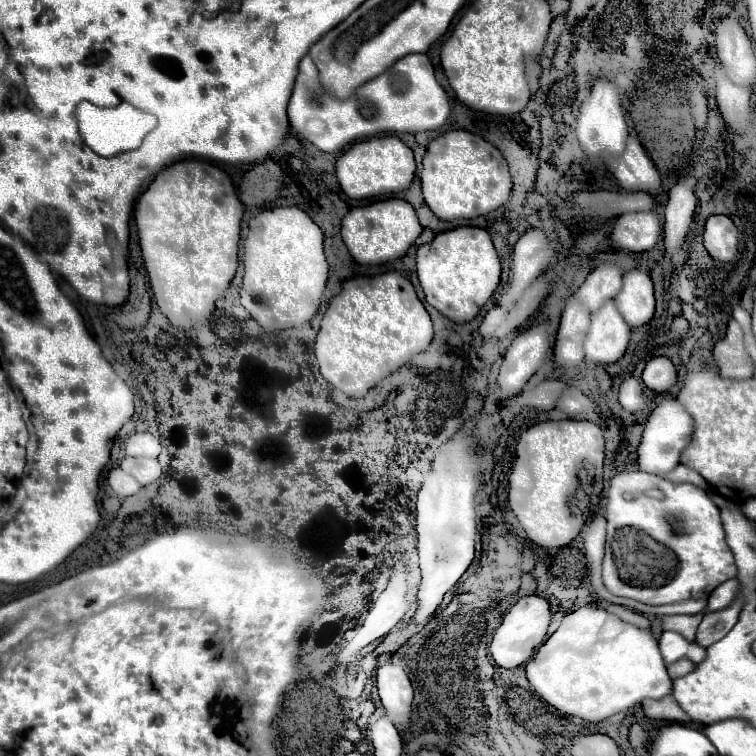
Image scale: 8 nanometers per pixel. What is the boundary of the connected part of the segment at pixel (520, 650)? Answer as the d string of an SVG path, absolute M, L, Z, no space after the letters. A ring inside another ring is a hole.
M524 596L524 598L520 598L504 614L502 624L496 630L494 640L490 644L490 654L496 660L496 664L502 666L502 668L508 668L508 670L526 664L534 656L534 650L546 640L550 618L552 618L552 612L550 612L550 606L548 606L548 602L544 598L540 598L540 596Z

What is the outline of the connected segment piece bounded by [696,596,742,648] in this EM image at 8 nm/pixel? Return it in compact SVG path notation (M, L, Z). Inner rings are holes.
M738 596L738 600L732 604L732 608L712 612L712 614L704 614L702 624L698 626L696 644L708 648L710 644L722 640L734 628L734 624L738 622L740 608L742 608L742 596Z

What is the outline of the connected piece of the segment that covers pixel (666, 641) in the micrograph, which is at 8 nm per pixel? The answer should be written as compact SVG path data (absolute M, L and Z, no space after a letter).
M664 632L660 638L660 650L662 650L666 664L672 664L672 662L684 658L688 654L688 646L690 646L690 642L684 640L676 632Z

